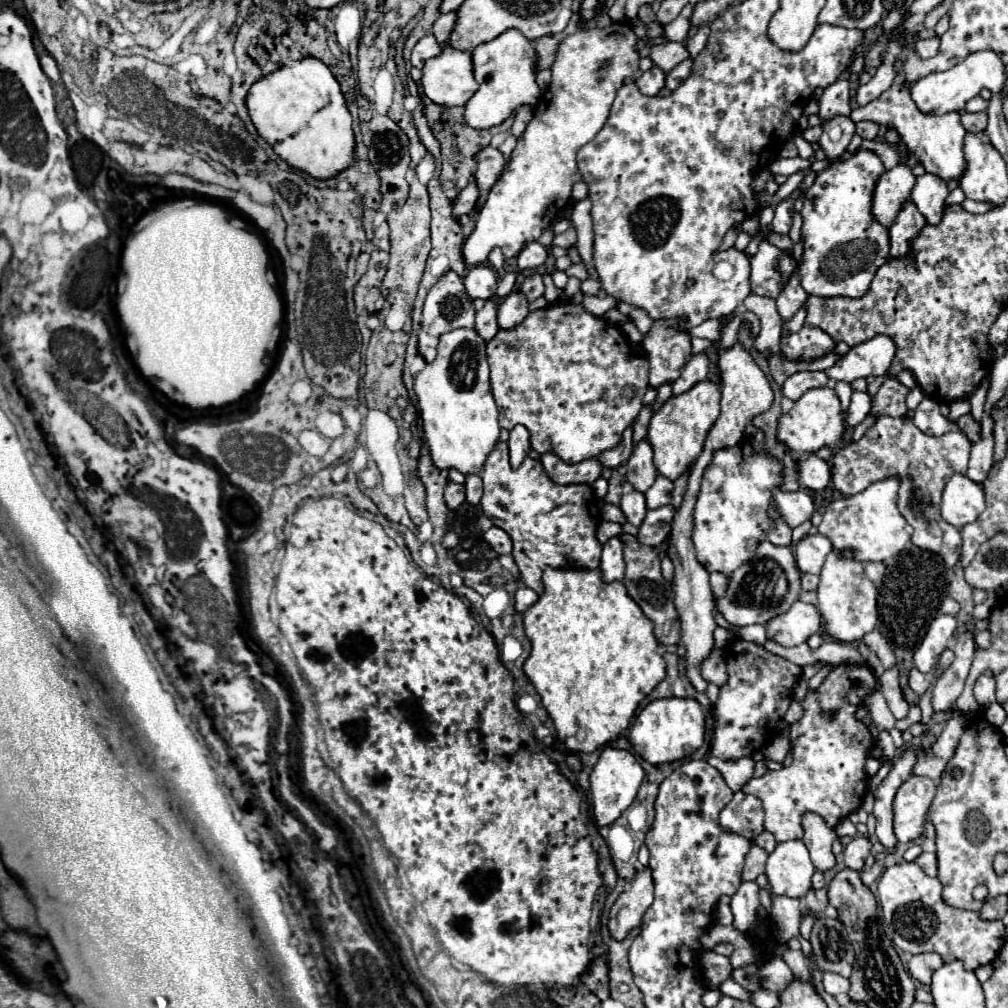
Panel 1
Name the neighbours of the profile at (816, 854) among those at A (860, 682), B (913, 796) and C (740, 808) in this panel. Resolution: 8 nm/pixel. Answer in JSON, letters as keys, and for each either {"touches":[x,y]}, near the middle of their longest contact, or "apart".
{"A":{"touches":[819,816]},"B":"apart","C":"apart"}

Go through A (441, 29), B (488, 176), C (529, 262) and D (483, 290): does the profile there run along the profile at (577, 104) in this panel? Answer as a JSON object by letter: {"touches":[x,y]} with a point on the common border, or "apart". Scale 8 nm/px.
{"A":"apart","B":{"touches":[499,178]},"C":{"touches":[524,246]},"D":{"touches":[477,264]}}

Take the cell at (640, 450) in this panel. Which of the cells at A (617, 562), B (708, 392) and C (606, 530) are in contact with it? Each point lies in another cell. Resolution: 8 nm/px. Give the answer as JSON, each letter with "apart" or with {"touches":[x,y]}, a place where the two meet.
{"A":"apart","B":{"touches":[653,456]},"C":"apart"}

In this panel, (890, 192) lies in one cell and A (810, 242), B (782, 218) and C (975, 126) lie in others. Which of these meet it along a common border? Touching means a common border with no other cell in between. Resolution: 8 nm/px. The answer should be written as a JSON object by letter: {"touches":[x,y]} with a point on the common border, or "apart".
{"A":{"touches":[872,203]},"B":"apart","C":"apart"}

